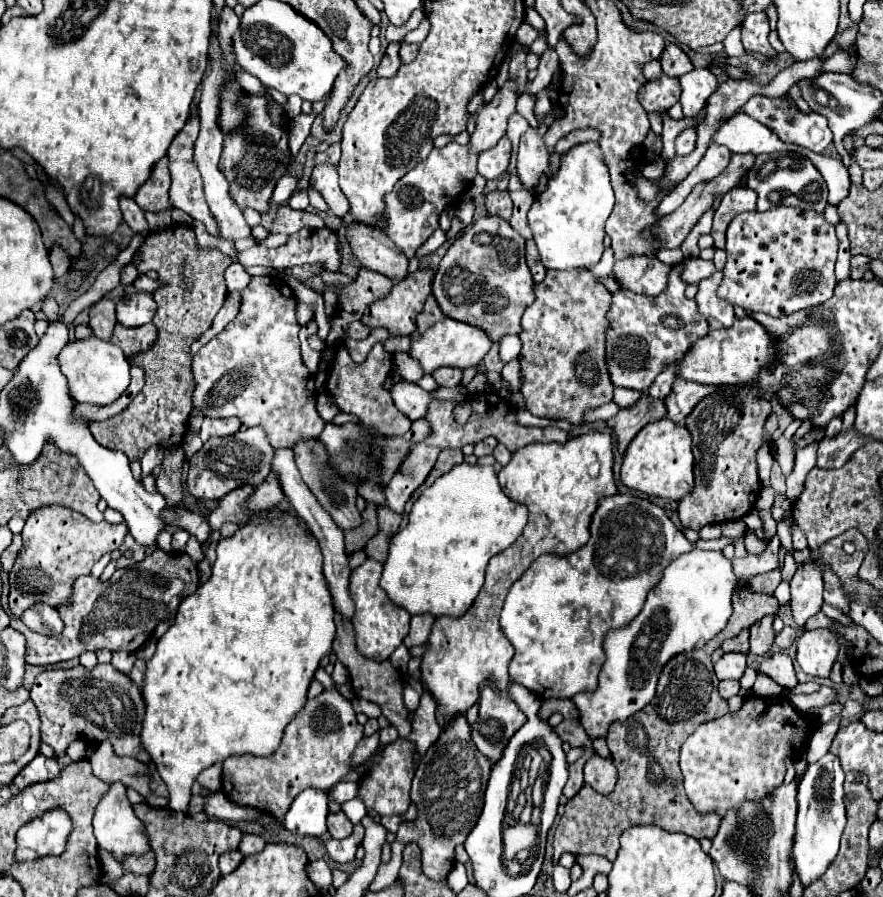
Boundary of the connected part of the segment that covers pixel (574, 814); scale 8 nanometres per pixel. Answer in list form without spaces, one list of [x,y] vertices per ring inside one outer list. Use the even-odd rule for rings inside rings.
[[[738,582],[736,586],[732,602],[734,612],[728,620],[728,626],[706,646],[672,658],[660,674],[656,700],[640,710],[640,714],[628,718],[628,722],[620,722],[620,726],[612,726],[612,730],[608,730],[606,744],[618,770],[616,790],[608,796],[602,796],[584,784],[580,792],[568,800],[566,812],[554,832],[554,864],[558,864],[564,852],[570,852],[574,856],[598,854],[612,862],[618,852],[620,834],[632,826],[642,824],[654,824],[668,832],[682,832],[696,840],[716,836],[720,816],[716,812],[700,814],[696,812],[692,802],[688,802],[678,766],[680,746],[700,724],[722,718],[728,712],[728,702],[720,698],[716,690],[718,678],[716,674],[712,674],[712,652],[720,648],[724,640],[736,638],[742,628],[752,626],[764,614],[778,612],[778,602],[774,596],[754,594],[742,582]]]

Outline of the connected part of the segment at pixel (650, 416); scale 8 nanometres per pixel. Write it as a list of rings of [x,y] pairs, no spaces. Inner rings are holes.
[[[642,396],[632,408],[620,410],[614,418],[610,418],[606,424],[612,428],[616,442],[618,442],[618,452],[624,454],[626,446],[632,442],[632,438],[650,422],[662,420],[664,414],[664,402],[662,400],[652,400],[648,396]]]

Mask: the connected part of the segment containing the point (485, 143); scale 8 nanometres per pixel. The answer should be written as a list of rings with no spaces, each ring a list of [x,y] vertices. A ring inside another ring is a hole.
[[[506,80],[494,100],[490,104],[484,104],[478,114],[476,130],[470,138],[470,150],[474,154],[496,146],[496,142],[506,134],[508,118],[516,112],[516,100],[520,98],[520,94],[522,92],[518,92],[518,84]]]

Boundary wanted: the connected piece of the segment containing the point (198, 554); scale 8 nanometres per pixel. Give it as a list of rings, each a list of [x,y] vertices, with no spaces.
[[[190,536],[190,540],[186,542],[184,552],[186,552],[194,562],[200,562],[200,560],[204,558],[204,554],[202,554],[202,550],[200,550],[200,544],[196,542],[196,538],[194,538],[194,536]]]

